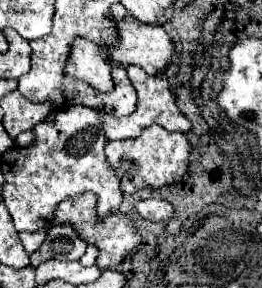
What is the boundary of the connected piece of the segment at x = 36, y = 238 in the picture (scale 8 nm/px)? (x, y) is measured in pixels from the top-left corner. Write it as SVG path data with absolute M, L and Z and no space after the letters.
M41 229L41 231L35 231L35 233L21 233L23 249L25 249L27 253L37 251L39 245L43 243L43 239L45 239L45 231L47 231L47 229Z

